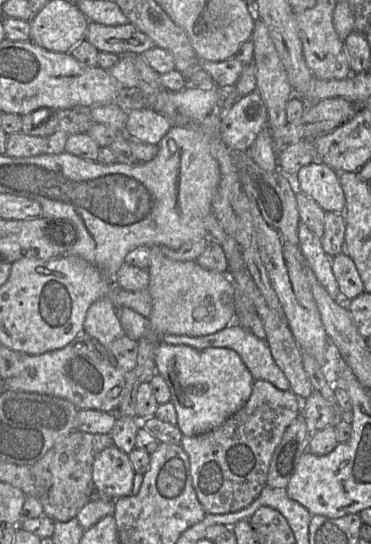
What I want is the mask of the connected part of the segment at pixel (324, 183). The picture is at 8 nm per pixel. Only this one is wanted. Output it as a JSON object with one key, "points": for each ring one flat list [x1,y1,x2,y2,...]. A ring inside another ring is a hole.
{"points":[[321,161,302,167,294,177,297,190,312,198,325,212,344,214,346,200,338,173]]}

